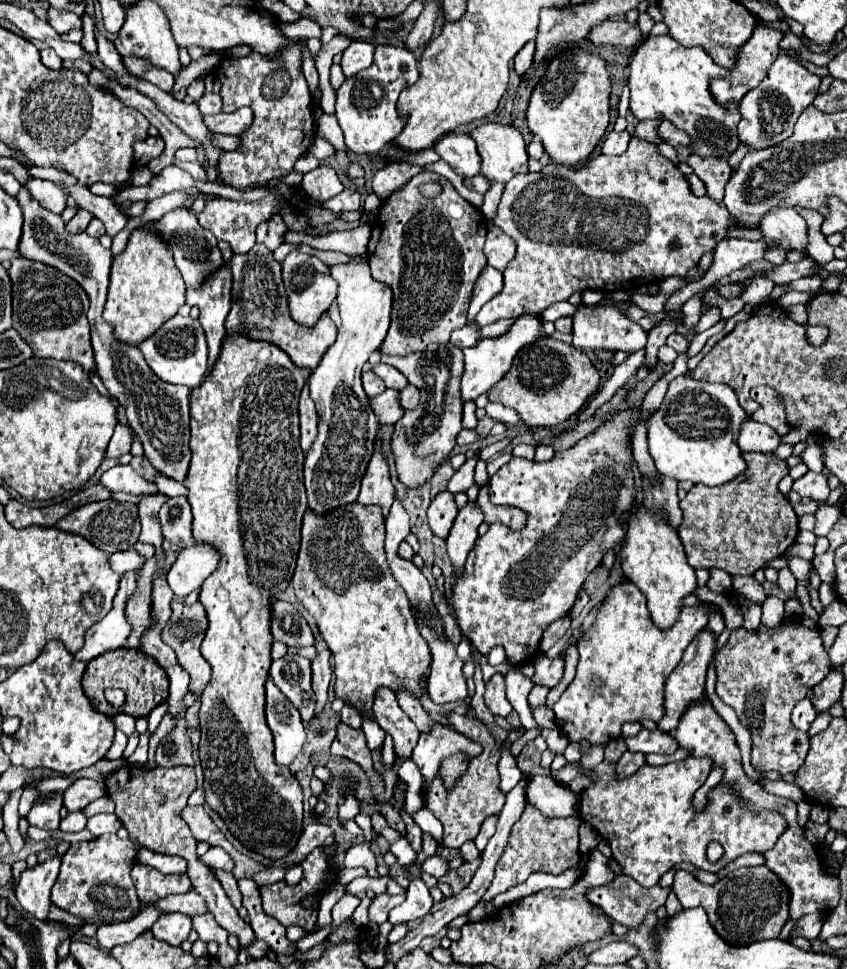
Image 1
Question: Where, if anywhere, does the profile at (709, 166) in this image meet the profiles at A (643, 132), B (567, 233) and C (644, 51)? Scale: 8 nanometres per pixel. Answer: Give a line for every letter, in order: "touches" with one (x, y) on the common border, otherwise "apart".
A: apart
B: touches (713, 199)
C: touches (709, 157)

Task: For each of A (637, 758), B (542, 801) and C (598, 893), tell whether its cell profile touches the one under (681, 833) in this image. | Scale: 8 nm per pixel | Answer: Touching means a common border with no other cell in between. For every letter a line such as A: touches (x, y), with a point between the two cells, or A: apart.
A: touches (626, 776)
B: touches (577, 805)
C: touches (637, 881)

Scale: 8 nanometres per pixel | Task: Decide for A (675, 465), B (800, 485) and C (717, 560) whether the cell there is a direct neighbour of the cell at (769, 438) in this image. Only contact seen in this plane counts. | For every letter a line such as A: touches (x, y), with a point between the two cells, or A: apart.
A: touches (738, 434)
B: apart
C: touches (759, 451)

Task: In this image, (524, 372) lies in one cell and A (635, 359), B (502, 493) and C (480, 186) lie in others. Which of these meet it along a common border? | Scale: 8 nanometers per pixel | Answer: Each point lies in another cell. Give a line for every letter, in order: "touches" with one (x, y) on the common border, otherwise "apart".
A: touches (590, 398)
B: apart
C: apart

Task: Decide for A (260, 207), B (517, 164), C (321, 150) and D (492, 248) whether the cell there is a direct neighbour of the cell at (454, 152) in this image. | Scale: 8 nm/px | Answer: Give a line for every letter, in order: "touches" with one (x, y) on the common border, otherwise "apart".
A: apart
B: touches (477, 152)
C: apart
D: apart

